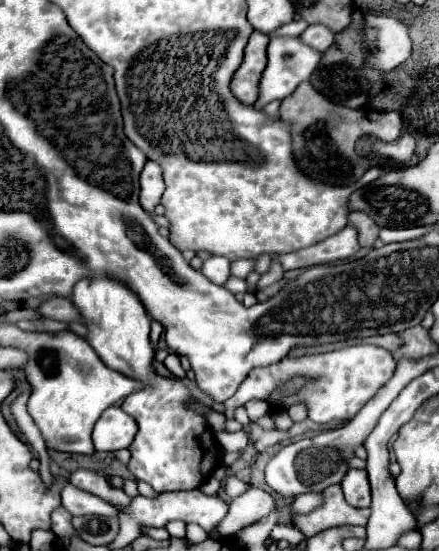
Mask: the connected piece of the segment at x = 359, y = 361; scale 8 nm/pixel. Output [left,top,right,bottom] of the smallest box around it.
[223,343,396,423]

